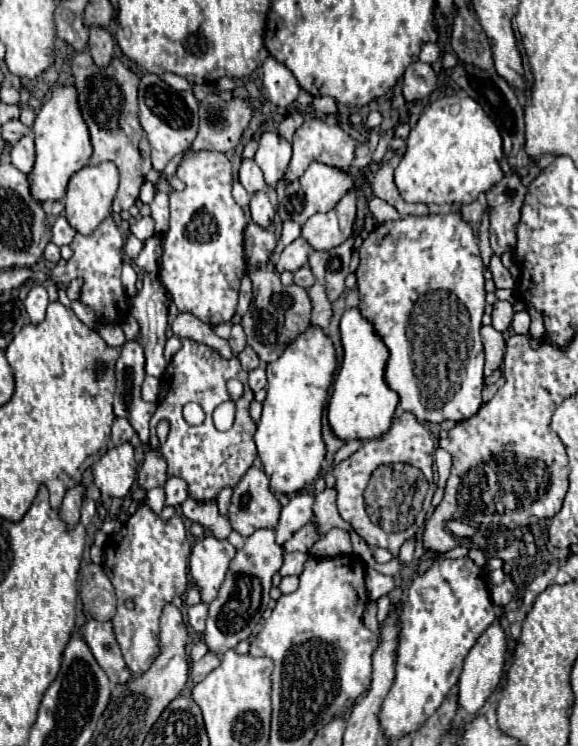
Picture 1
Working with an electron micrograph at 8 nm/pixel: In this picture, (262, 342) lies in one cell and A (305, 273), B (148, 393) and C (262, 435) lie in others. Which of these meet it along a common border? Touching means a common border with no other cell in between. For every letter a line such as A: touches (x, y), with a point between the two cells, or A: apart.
A: touches (300, 286)
B: apart
C: touches (288, 344)

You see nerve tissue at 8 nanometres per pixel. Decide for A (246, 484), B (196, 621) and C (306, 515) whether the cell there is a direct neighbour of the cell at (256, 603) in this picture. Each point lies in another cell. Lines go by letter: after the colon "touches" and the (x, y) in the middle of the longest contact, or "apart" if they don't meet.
A: touches (259, 528)
B: touches (206, 619)
C: touches (276, 539)

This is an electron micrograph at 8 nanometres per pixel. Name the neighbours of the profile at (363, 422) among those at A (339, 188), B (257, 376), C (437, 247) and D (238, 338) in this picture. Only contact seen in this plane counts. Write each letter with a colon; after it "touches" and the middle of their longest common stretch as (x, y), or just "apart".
A: apart
B: apart
C: touches (385, 349)
D: apart

